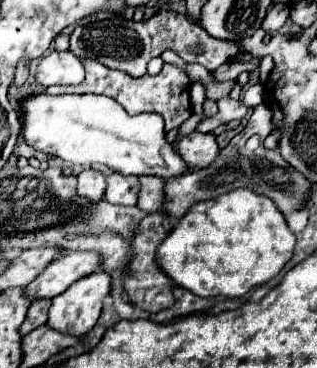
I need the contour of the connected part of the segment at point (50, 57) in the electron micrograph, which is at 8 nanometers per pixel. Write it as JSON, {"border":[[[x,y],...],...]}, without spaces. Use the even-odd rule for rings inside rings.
{"border":[[[51,52],[41,58],[37,68],[37,84],[53,86],[53,84],[79,84],[85,78],[85,68],[81,58],[73,56],[73,52]]]}

